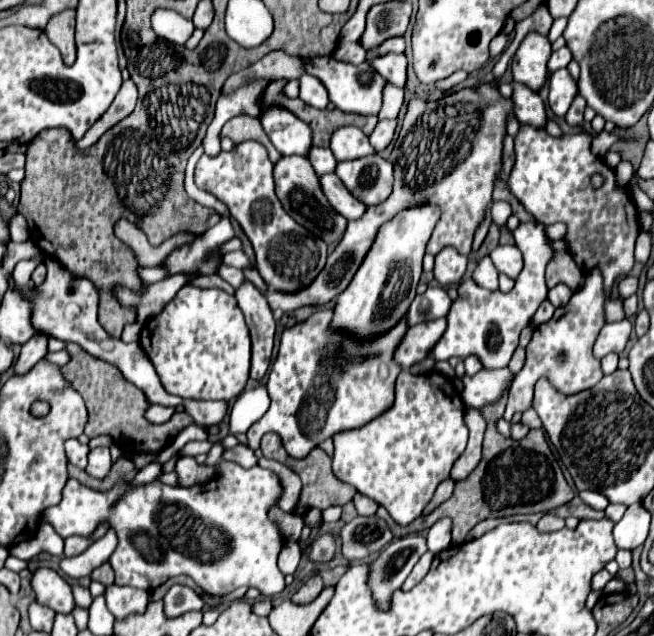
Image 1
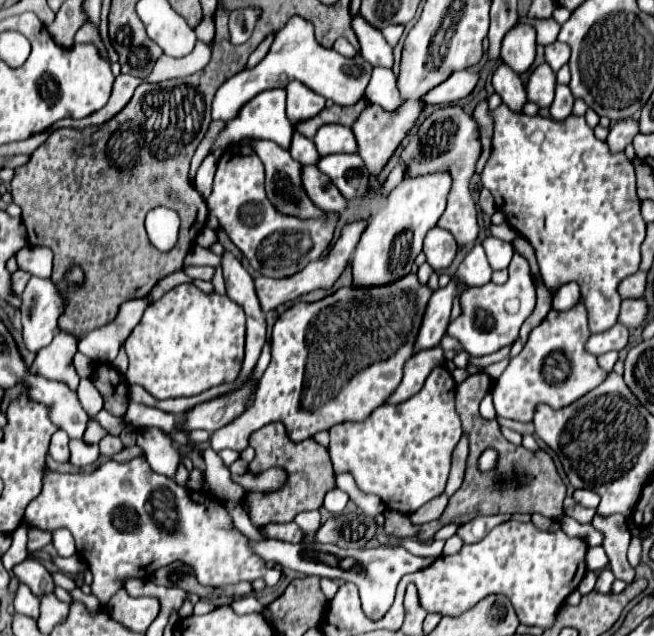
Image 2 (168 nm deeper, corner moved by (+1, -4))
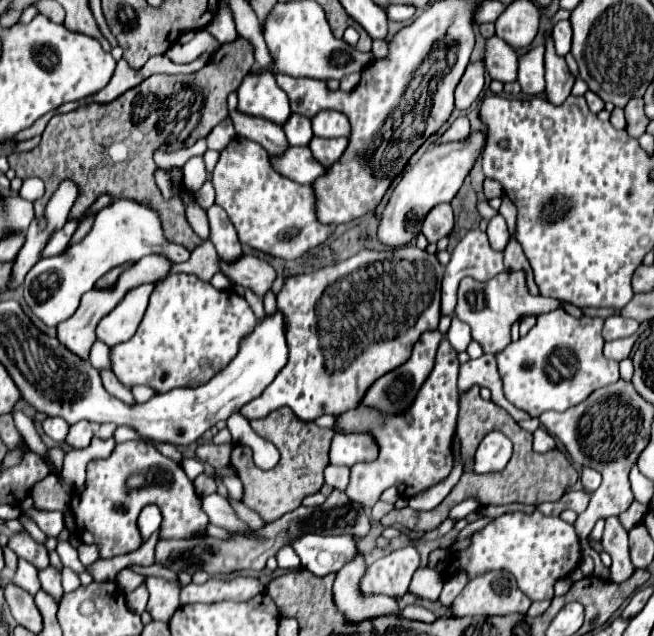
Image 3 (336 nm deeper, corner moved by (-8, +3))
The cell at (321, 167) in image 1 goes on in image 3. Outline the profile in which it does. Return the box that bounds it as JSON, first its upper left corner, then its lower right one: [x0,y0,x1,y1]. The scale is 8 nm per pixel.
[283,114,313,146]

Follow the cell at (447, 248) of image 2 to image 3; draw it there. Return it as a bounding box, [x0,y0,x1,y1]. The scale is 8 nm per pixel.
[423,204,455,244]

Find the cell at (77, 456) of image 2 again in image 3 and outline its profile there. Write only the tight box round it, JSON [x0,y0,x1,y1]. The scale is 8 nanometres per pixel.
[67,422,93,448]

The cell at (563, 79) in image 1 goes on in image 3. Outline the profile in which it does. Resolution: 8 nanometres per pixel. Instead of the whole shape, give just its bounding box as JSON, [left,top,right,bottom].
[519,46,545,96]

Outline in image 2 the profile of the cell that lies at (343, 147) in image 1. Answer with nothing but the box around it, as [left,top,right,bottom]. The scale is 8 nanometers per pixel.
[314,125,356,155]

